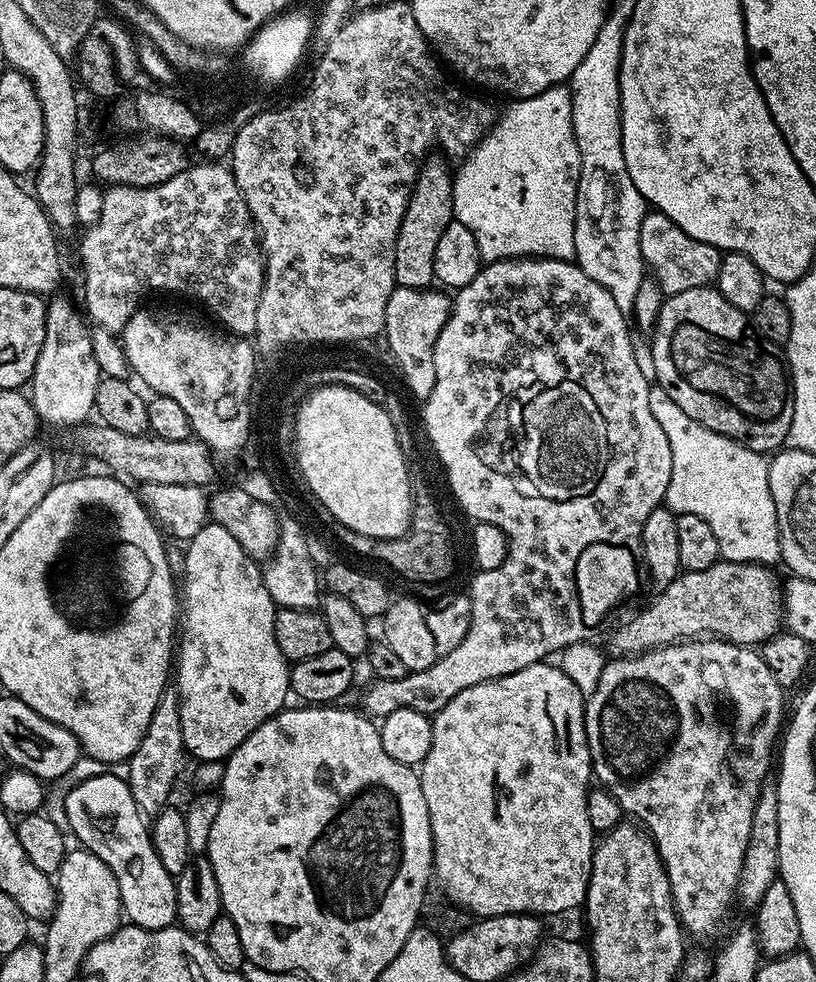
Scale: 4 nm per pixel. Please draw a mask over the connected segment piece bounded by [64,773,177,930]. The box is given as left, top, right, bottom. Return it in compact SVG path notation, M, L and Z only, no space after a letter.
M111 773L86 778L80 784L75 784L67 789L64 804L68 819L67 831L71 835L73 832L80 839L79 847L87 848L89 852L102 858L102 862L106 862L106 866L110 866L110 870L114 870L114 874L118 878L120 906L127 923L137 924L139 928L149 928L150 930L173 927L177 923L177 881L166 870L166 866L162 866L162 858L158 858L158 850L154 850L149 821L134 802L134 794L130 794L127 779Z

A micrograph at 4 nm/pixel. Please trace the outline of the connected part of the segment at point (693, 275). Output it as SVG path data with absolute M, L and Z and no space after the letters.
M655 210L645 211L642 218L640 249L651 279L656 280L658 286L668 296L682 294L682 290L709 287L715 281L720 269L722 253L719 248L710 246L706 242L698 242L698 238L690 238L686 230L670 222L666 214Z

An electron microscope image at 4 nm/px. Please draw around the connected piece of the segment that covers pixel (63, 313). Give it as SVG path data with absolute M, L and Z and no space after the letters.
M54 299L47 301L46 338L42 338L42 354L38 354L30 381L30 399L36 415L45 425L72 430L93 415L94 394L102 375L94 360L89 321L77 305L76 309L66 300Z

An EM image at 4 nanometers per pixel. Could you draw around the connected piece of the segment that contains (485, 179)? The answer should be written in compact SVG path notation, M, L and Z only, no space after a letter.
M557 86L550 90L542 90L537 96L525 96L511 101L512 104L504 112L504 117L497 119L491 129L484 133L484 137L472 147L459 161L460 169L455 169L452 178L454 190L454 218L462 222L474 234L474 242L478 242L480 259L484 262L493 260L506 260L509 258L543 258L545 260L572 260L575 257L574 250L574 222L576 221L576 184L580 181L580 155L578 154L578 142L574 138L574 126L572 125L572 93L567 87Z

